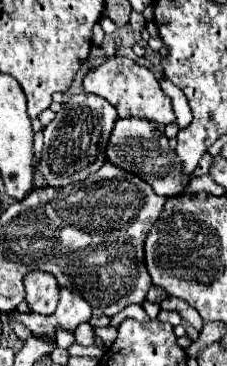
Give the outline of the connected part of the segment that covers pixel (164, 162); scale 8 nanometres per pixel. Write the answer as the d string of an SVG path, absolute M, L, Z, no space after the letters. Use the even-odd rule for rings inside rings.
M126 117L126 119L116 121L110 135L110 145L106 147L106 163L118 165L120 169L126 169L128 173L142 177L146 183L152 185L154 193L164 195L164 197L180 195L190 181L190 177L182 175L180 159L176 151L168 147L168 139L164 135L154 139L154 123L142 117Z

